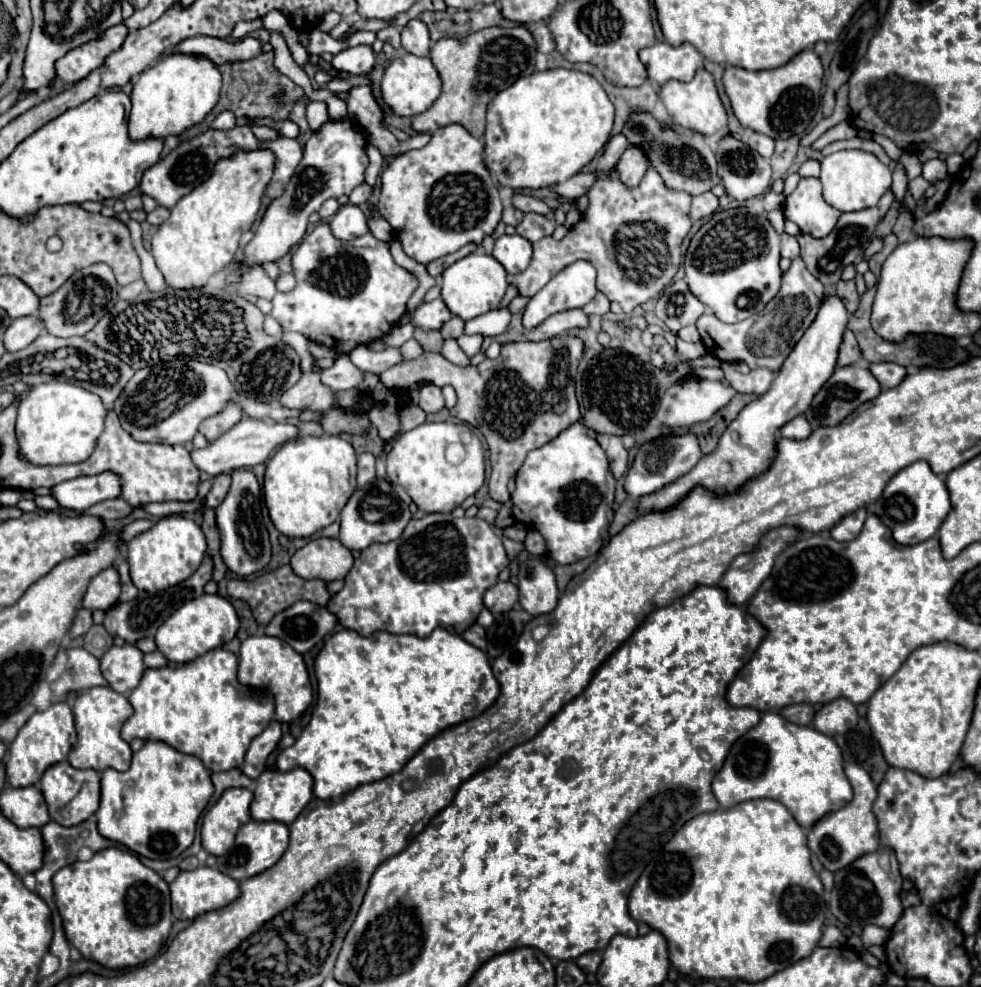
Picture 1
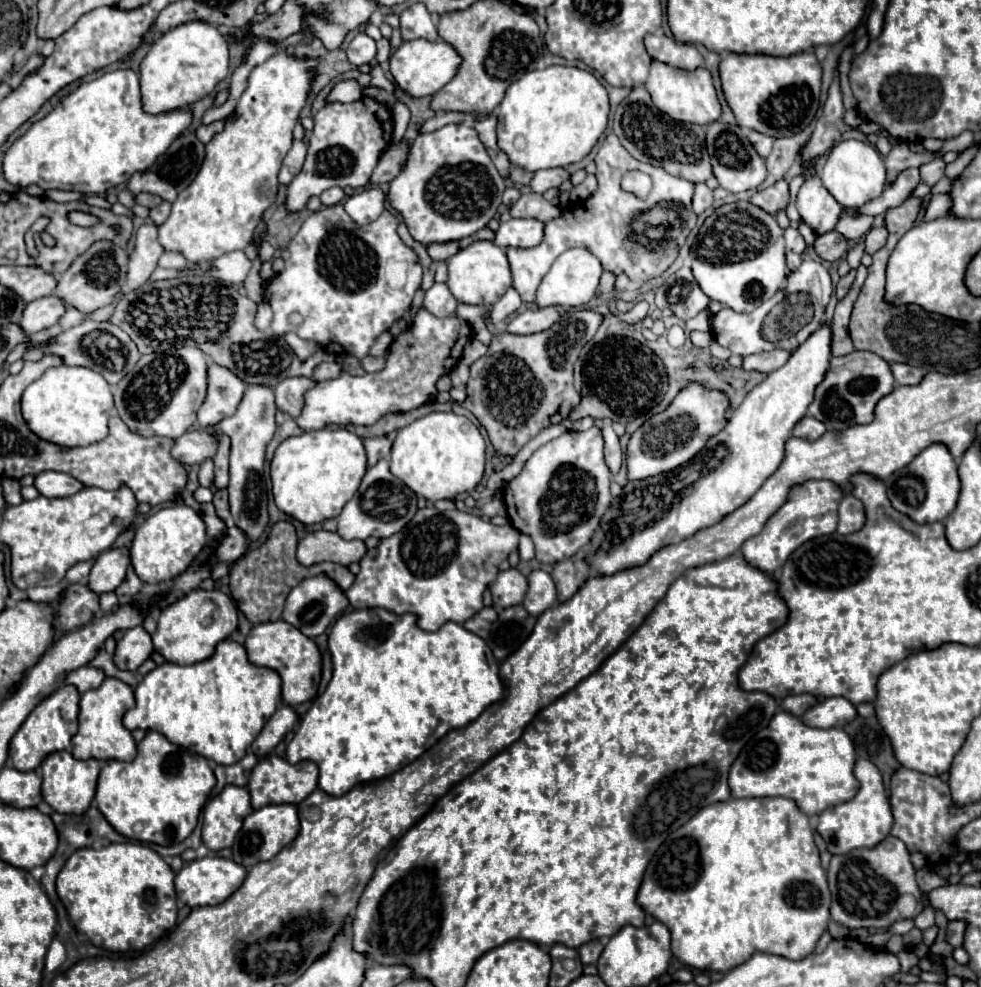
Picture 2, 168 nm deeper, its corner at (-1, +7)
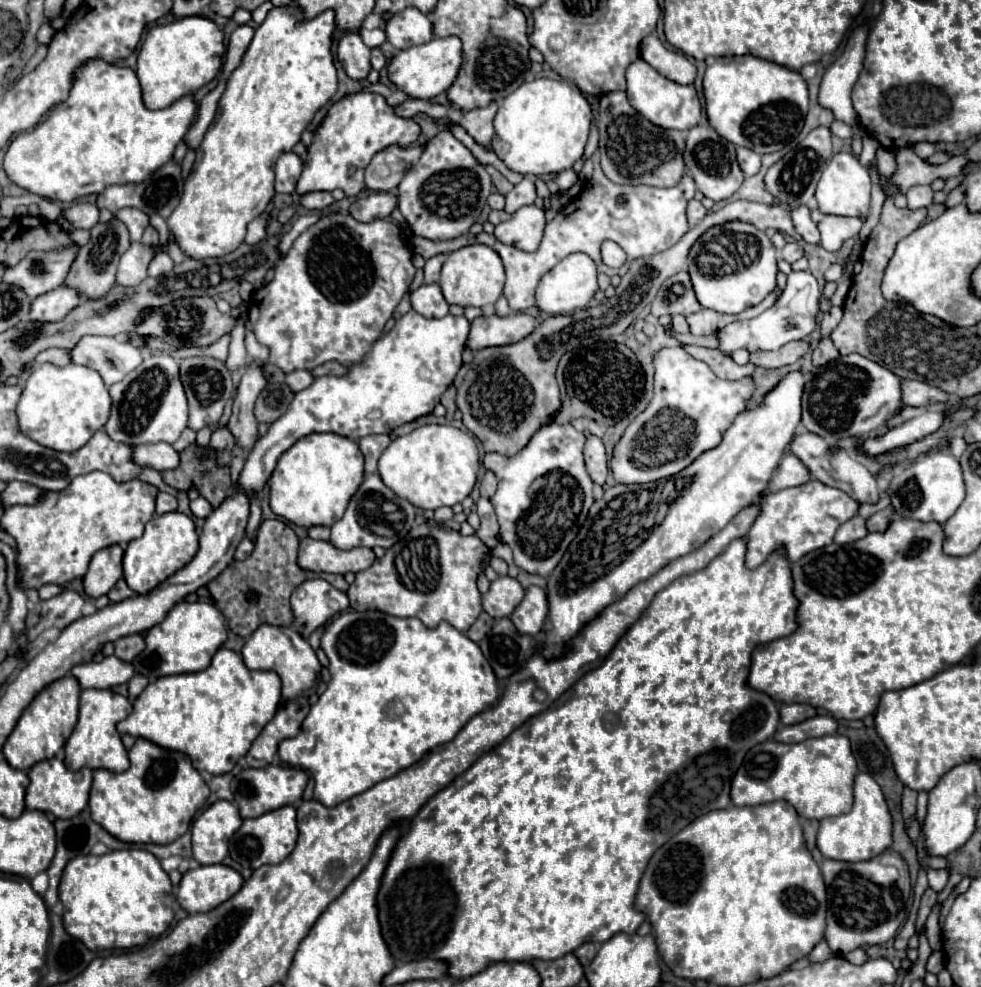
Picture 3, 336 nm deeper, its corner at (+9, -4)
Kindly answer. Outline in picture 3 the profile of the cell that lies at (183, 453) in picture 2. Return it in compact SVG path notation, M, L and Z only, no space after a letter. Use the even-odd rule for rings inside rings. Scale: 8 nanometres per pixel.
M166 442L152 446L134 446L134 462L140 466L150 466L158 472L176 470L180 464L180 454Z

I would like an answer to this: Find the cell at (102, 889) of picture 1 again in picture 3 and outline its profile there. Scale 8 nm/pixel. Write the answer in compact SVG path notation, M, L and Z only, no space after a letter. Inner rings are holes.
M112 850L104 856L76 856L62 872L58 896L64 906L64 930L84 942L90 950L126 950L146 946L160 934L164 934L174 918L172 884L168 874L160 868L160 860L146 850Z

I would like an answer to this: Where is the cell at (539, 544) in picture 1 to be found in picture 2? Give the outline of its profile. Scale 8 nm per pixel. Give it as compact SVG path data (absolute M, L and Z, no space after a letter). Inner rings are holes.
M520 535L520 545L518 545L518 555L522 561L530 561L534 557L534 543L528 535Z

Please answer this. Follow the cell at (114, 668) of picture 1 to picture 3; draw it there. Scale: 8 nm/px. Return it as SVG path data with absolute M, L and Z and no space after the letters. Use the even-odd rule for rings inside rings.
M140 634L124 636L124 638L118 638L114 646L116 646L116 652L114 652L116 658L120 658L122 662L132 662L144 650L144 638Z

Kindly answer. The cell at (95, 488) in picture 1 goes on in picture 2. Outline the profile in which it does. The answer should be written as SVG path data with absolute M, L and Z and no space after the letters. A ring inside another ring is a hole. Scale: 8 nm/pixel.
M44 471L34 477L34 487L44 497L68 497L80 491L84 485L74 477L58 471Z

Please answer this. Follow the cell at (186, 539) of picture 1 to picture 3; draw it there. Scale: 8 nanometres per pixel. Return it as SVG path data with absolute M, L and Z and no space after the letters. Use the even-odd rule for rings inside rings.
M168 512L162 516L154 516L144 534L132 540L124 552L124 580L136 594L148 594L174 572L184 568L194 554L198 552L198 536L194 530L194 522L182 512Z

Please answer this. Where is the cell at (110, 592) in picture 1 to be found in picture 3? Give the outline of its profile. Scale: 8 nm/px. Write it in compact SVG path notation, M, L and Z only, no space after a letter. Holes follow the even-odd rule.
M110 546L92 556L88 572L84 574L84 592L90 598L108 594L122 578L122 554L124 550L120 546Z

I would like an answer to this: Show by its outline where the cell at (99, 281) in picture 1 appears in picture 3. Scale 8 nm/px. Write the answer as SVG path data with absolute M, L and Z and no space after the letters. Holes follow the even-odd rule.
M112 218L108 224L96 224L92 228L92 238L86 246L78 248L78 254L70 266L70 272L66 276L64 286L78 290L80 298L86 300L100 300L104 298L104 294L110 292L110 288L114 286L114 276L116 276L116 268L118 268L118 260L124 254L124 250L130 246L130 238L128 238L128 230L126 226Z

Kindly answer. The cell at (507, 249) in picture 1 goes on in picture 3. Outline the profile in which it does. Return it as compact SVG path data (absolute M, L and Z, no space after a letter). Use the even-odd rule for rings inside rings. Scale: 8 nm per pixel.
M524 206L514 212L512 220L496 226L494 236L498 242L514 246L524 252L534 252L544 232L544 210L536 206Z

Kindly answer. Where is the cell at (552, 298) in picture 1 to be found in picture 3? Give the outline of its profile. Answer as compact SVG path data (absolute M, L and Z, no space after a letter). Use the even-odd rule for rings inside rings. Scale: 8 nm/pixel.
M582 252L570 254L568 258L560 260L550 272L546 272L542 276L542 280L540 280L538 288L536 288L536 306L538 306L538 310L548 312L552 316L568 314L568 312L586 308L596 290L598 290L598 284L596 284L596 264L592 262L592 258L588 258Z

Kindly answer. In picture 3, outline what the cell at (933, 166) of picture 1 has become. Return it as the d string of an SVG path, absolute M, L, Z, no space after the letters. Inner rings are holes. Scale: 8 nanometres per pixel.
M912 186L912 190L908 190L906 198L908 198L908 208L916 210L922 206L930 206L932 204L932 188L930 186Z

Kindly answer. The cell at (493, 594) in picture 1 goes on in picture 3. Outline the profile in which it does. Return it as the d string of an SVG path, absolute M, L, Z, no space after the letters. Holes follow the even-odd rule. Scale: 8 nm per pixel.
M500 576L490 584L490 590L482 596L482 608L492 618L510 616L512 610L522 602L524 588L510 576Z

